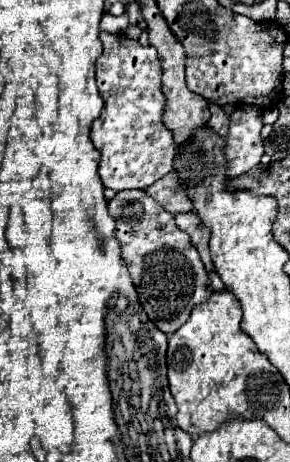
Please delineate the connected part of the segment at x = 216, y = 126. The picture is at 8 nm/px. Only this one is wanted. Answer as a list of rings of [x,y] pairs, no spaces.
[[[210,104],[210,112],[212,112],[210,128],[212,128],[218,136],[226,138],[226,134],[228,134],[228,124],[230,124],[228,116],[226,116],[226,114],[224,114],[224,110],[222,110],[220,106],[216,106],[216,104]]]

